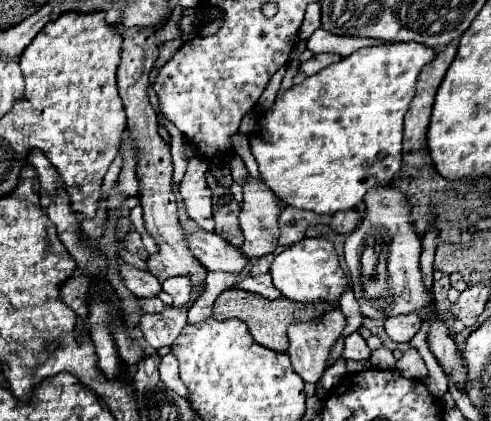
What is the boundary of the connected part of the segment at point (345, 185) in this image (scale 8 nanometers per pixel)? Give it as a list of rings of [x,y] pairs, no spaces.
[[[417,41],[363,47],[285,91],[261,115],[249,137],[251,153],[259,163],[259,173],[267,187],[291,207],[309,209],[317,215],[333,215],[353,209],[375,185],[389,185],[401,169],[403,117],[415,97],[415,81],[435,55],[435,49]]]

